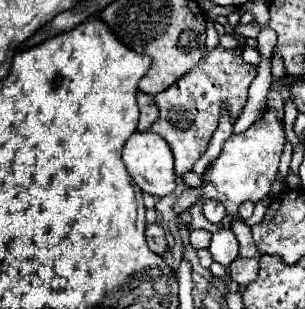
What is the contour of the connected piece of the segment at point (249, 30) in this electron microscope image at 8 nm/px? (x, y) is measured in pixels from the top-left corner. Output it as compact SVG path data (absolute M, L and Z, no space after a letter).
M252 22L252 24L236 24L234 26L234 34L246 36L246 38L256 38L258 32L260 32L260 26L256 22Z

